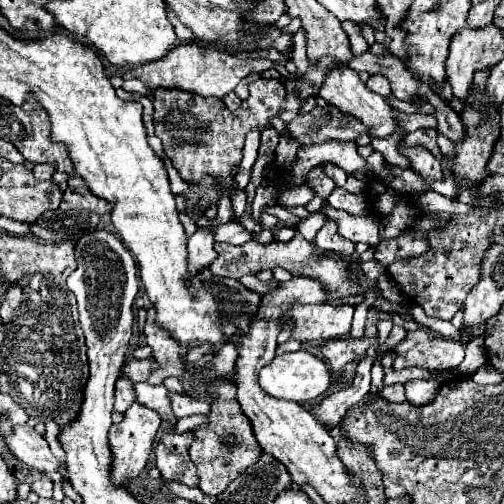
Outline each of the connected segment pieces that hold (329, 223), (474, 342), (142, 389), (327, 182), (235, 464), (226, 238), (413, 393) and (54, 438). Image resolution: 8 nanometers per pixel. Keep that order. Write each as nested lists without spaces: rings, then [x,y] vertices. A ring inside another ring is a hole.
[[[326,220],[322,230],[316,234],[316,246],[318,250],[334,250],[336,254],[342,254],[344,258],[352,258],[356,242],[350,242],[338,234],[336,220]]]
[[[472,338],[466,344],[466,358],[464,358],[464,362],[458,368],[460,368],[462,374],[470,374],[470,372],[476,372],[484,364],[486,364],[484,338]]]
[[[136,382],[136,384],[134,384],[134,396],[136,396],[136,402],[138,402],[138,404],[156,410],[162,420],[166,420],[166,422],[176,422],[176,416],[172,414],[172,408],[170,408],[168,390],[166,390],[164,384],[152,386],[152,384],[148,384],[148,382]]]
[[[308,174],[308,184],[316,190],[316,196],[322,196],[324,200],[334,190],[334,182],[330,178],[326,178],[326,174]]]
[[[218,378],[218,380],[210,382],[210,386],[206,388],[206,394],[212,398],[208,422],[192,430],[194,442],[192,442],[190,450],[188,450],[188,454],[190,454],[190,460],[194,462],[194,466],[198,470],[198,478],[200,478],[198,488],[204,494],[218,496],[228,488],[228,484],[238,474],[242,474],[250,464],[258,462],[258,458],[262,454],[262,448],[260,448],[260,444],[256,442],[256,438],[252,434],[250,420],[242,414],[238,402],[236,402],[236,384],[228,382],[226,378]],[[228,434],[234,436],[234,442],[230,444],[232,450],[230,450],[230,454],[220,454],[222,452],[220,446],[228,446]]]
[[[228,222],[228,224],[218,224],[218,226],[206,226],[208,230],[214,232],[214,242],[226,242],[226,244],[244,244],[248,240],[252,240],[252,234],[248,230],[244,230],[240,224],[236,222]]]
[[[412,380],[404,386],[406,386],[406,400],[414,406],[424,406],[424,404],[432,402],[440,388],[440,384],[432,382],[432,380]]]
[[[53,421],[46,422],[46,430],[44,437],[46,441],[49,444],[49,447],[51,449],[51,452],[54,454],[54,456],[60,461],[60,466],[58,472],[67,480],[68,473],[65,469],[66,464],[66,454],[62,447],[60,446],[60,443],[58,442],[58,434],[59,434],[60,427]]]

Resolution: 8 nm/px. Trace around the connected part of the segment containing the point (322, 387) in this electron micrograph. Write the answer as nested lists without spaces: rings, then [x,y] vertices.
[[[306,350],[276,356],[270,366],[260,370],[260,386],[262,386],[262,390],[266,390],[274,398],[294,400],[298,404],[304,404],[304,402],[310,402],[310,400],[322,396],[330,388],[330,384],[332,384],[332,374],[330,374],[328,366],[324,364],[324,360],[312,356]]]

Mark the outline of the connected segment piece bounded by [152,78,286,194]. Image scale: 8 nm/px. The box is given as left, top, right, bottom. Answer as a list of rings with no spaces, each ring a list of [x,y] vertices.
[[[260,78],[250,84],[250,96],[236,112],[230,112],[218,98],[204,98],[186,90],[152,90],[152,96],[156,136],[162,140],[164,152],[180,176],[184,180],[198,180],[210,174],[220,186],[226,186],[226,194],[232,194],[246,132],[260,132],[270,126],[268,118],[280,114],[286,90],[278,80]]]

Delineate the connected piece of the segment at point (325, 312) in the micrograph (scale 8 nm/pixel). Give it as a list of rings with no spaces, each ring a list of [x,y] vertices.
[[[294,304],[282,314],[282,324],[294,322],[292,338],[300,342],[340,338],[350,332],[354,306]]]

